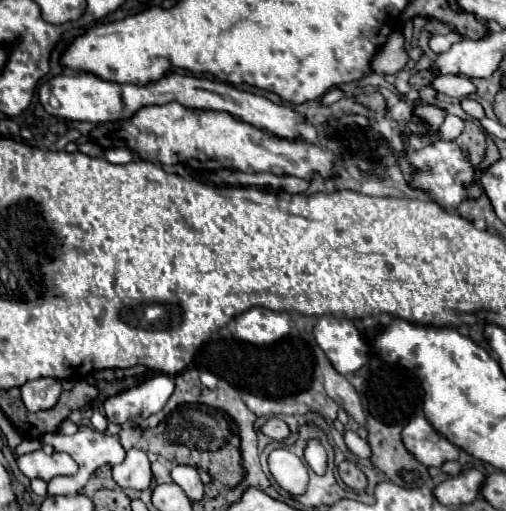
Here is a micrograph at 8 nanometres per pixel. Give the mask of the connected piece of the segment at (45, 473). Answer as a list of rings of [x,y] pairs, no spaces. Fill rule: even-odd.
[[[32,451],[26,455],[16,457],[18,469],[28,477],[40,477],[44,481],[50,481],[58,475],[74,475],[78,471],[76,461],[68,453],[54,451],[52,455],[46,455],[44,451]]]

